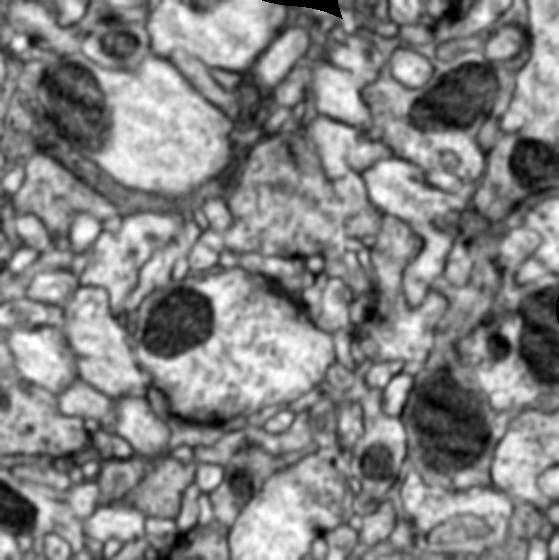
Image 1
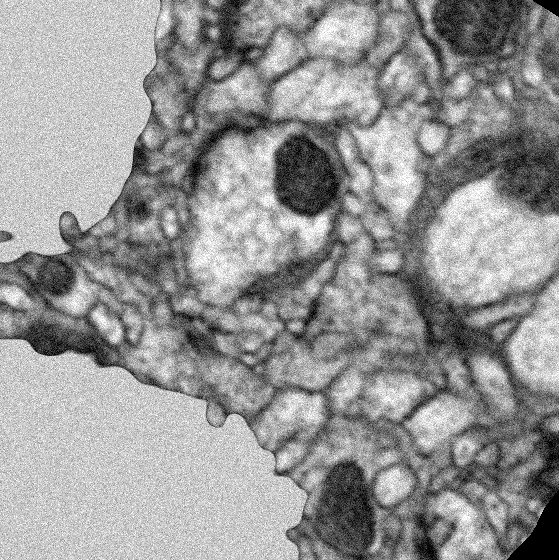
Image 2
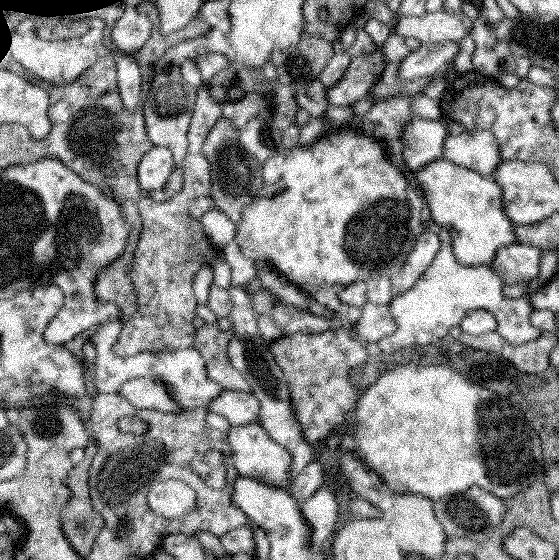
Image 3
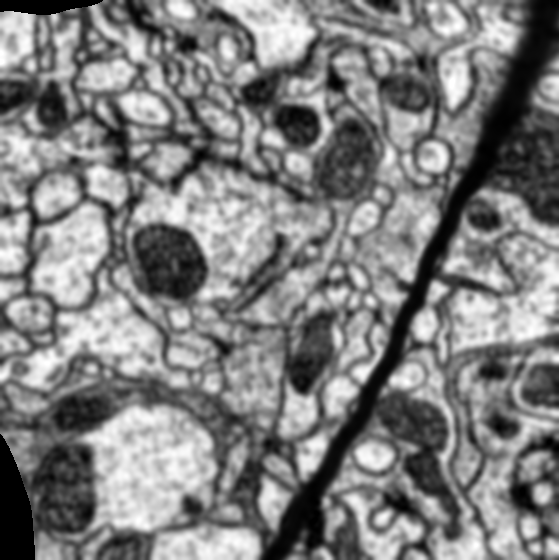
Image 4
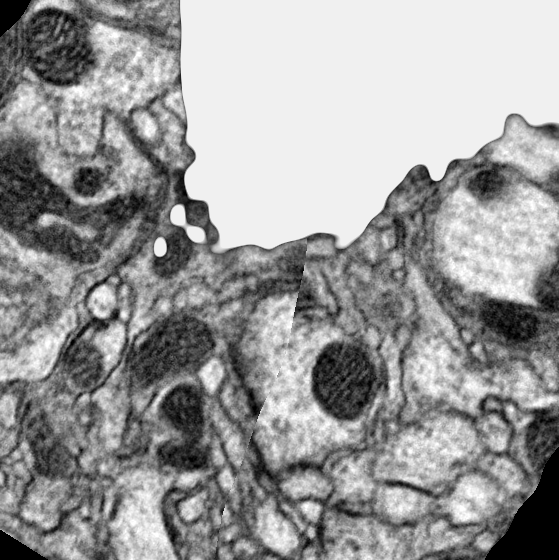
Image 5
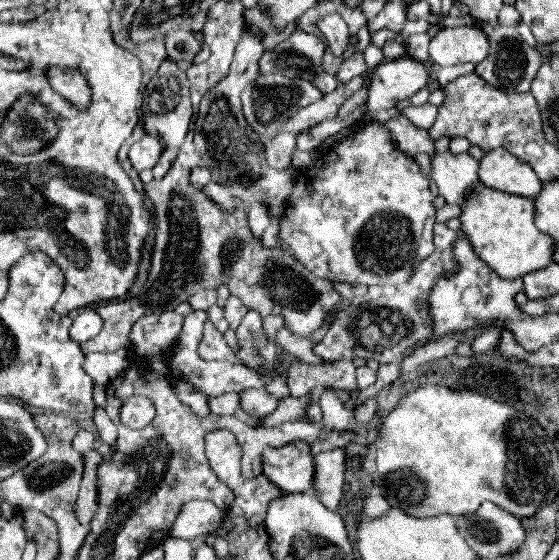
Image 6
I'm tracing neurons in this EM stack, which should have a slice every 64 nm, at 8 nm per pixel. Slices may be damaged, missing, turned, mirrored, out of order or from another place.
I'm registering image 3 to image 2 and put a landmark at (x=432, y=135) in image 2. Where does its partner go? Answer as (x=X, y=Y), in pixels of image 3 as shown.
(x=478, y=320)

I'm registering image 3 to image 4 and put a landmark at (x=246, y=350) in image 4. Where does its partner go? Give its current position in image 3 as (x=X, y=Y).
(x=326, y=354)

